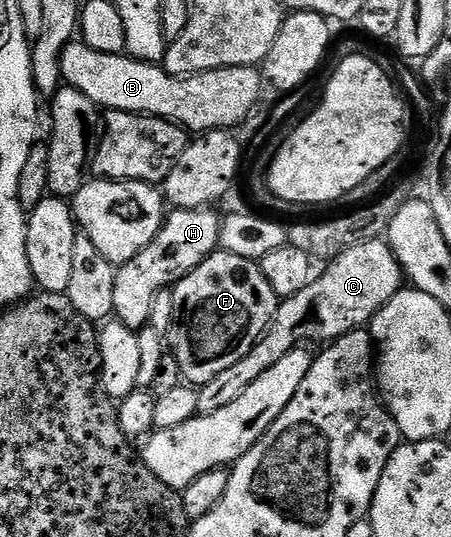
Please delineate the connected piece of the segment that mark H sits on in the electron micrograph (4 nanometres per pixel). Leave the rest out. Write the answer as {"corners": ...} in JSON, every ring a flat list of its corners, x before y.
{"corners":[[176,208,165,217,162,229,127,264,115,271,116,294,112,298,114,316,124,326,135,330,149,325,152,302,158,292,167,291,182,280,189,272,196,270,212,253,219,251,219,240,223,217,208,208]]}

